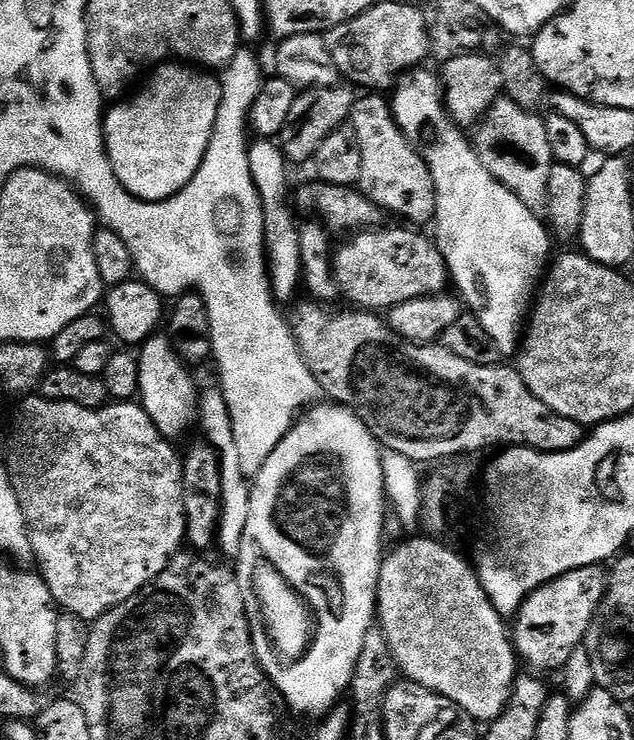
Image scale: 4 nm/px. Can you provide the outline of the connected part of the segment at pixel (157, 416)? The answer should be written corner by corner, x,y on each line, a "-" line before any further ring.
162,334
145,340
138,352
140,404
154,426
170,441
186,433
190,422
195,421
199,409
199,389
190,376
185,361
169,337

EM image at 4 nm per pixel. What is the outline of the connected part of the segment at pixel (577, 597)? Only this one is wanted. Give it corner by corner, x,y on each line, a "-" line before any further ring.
601,565
582,566
554,578
524,599
514,617
516,625
511,625
510,635
517,657
532,667
529,669
540,674
559,673
564,669
566,658
583,645
588,635
590,622
608,588
608,577
609,573

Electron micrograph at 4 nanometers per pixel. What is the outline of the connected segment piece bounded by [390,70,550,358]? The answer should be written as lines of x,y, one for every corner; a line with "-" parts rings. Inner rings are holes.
413,71
409,75
412,77
395,89
396,97
391,97
390,100
392,113
398,126
408,135
410,143
420,151
422,158
430,166
430,174
436,187
434,239
446,262
454,288
456,284
455,291
459,299
466,305
467,311
476,316
478,322
482,322
482,327
490,333
490,338
494,338
501,357
515,357
522,347
522,329
525,327
526,317
533,307
550,264
550,232
537,213
531,212
515,194
502,186
502,182
494,178
494,174
490,174
490,170
486,170
473,141
464,137
465,129
448,113
441,77
437,73
435,76
432,72
424,71

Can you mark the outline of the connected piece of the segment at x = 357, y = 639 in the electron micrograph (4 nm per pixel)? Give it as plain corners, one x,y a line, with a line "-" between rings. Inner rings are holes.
317,403
297,419
286,438
278,442
274,454
266,458
266,466
251,481
248,497
250,514
234,571
246,602
246,614
252,617
256,629
254,648
264,675
282,700
284,695
294,711
319,717
337,707
336,699
351,689
362,646
376,620
384,508
386,512
382,445
351,407

